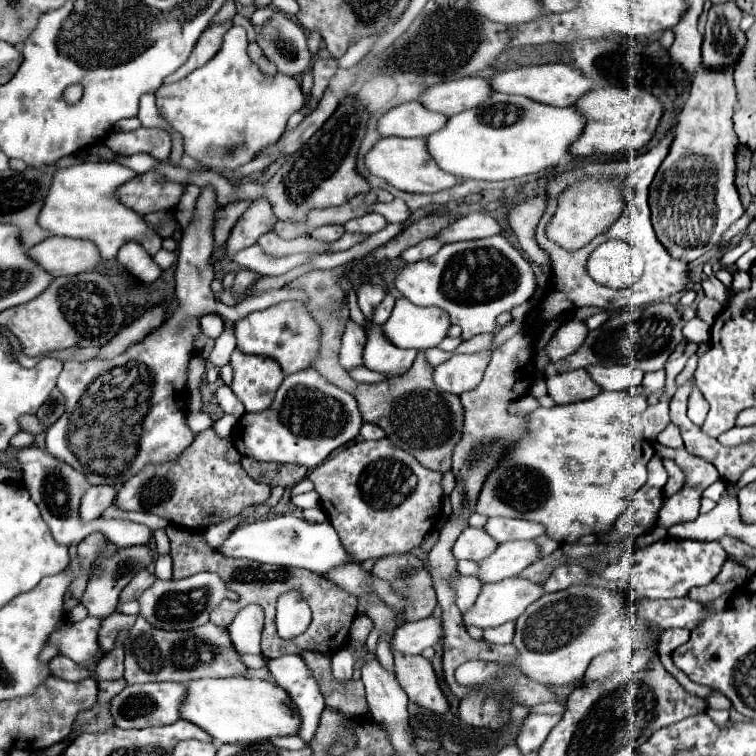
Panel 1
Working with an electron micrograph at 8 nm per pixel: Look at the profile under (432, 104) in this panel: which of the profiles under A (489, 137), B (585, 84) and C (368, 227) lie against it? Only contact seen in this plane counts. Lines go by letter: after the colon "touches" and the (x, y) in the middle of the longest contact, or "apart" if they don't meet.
A: touches (471, 107)
B: touches (489, 85)
C: apart

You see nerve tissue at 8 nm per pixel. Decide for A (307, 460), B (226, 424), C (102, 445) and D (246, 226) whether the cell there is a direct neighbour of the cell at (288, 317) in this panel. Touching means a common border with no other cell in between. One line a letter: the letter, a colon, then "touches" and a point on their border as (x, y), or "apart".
A: touches (298, 370)
B: apart
C: touches (266, 307)
D: apart

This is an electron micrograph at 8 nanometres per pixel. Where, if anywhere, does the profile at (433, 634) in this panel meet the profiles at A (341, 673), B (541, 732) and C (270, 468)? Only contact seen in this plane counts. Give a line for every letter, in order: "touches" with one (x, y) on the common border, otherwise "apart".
A: apart
B: apart
C: apart

